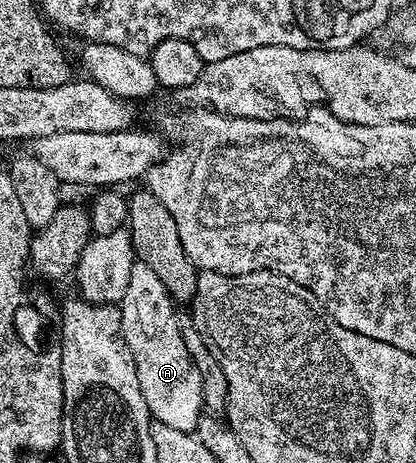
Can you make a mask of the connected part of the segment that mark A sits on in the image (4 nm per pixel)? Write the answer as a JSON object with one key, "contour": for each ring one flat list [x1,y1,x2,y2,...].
{"contour":[[137,262,132,267,130,283,126,285,126,294,118,302,118,307,120,325,126,346,130,346,130,354,134,354,138,386,142,390,142,398,146,398,149,416,155,423,195,433,196,424,205,411,202,378,180,333,176,321,177,305,150,266]]}

